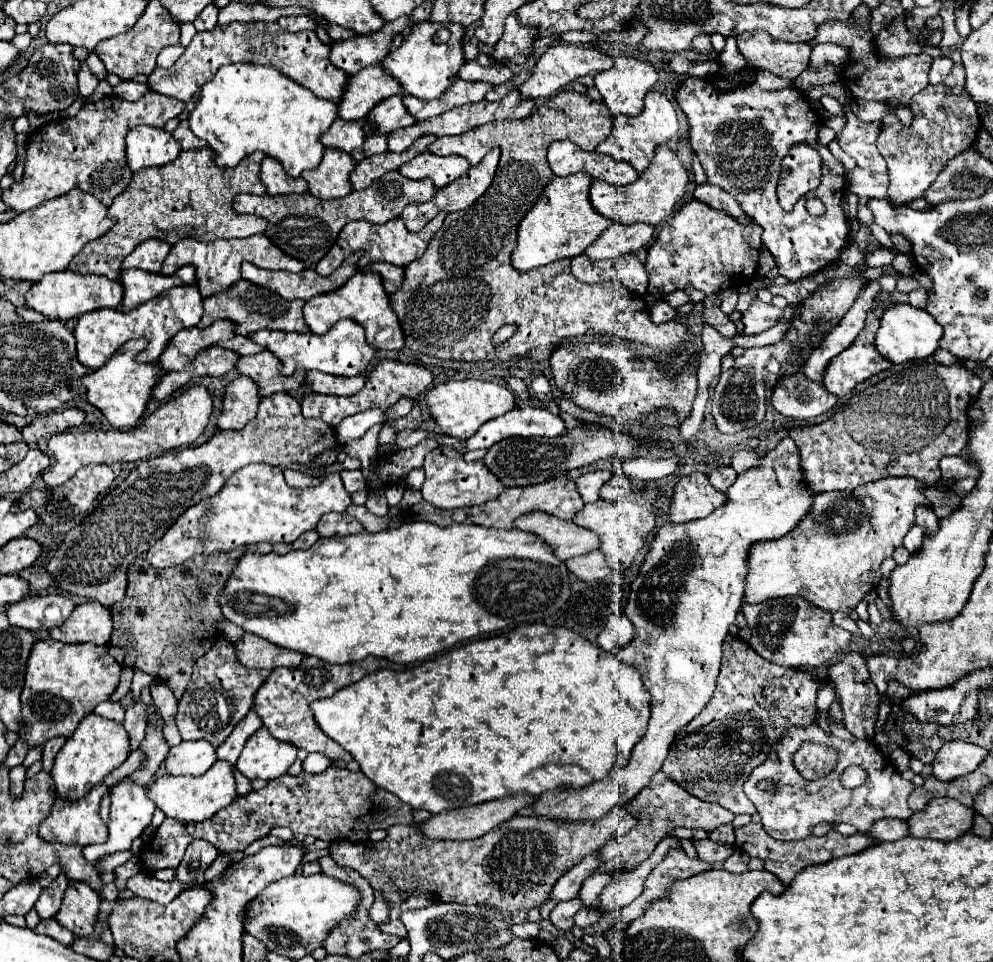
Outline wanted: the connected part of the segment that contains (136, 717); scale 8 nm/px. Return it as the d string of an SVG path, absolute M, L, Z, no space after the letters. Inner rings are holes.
M133 701L127 709L125 709L125 719L123 719L123 725L129 733L129 739L131 739L131 749L135 751L139 747L139 743L143 741L145 737L145 727L147 727L147 703L143 701Z

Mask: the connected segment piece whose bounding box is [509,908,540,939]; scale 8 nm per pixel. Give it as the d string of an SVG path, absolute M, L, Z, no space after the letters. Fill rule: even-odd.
M533 908L528 913L528 921L521 925L514 925L509 927L509 931L516 937L523 939L535 939L540 932L539 927L540 910L539 908Z

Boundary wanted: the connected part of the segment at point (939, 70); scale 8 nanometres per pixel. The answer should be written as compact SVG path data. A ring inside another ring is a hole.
M937 57L937 59L933 59L933 67L929 71L929 83L941 83L949 75L951 67L953 67L951 57Z

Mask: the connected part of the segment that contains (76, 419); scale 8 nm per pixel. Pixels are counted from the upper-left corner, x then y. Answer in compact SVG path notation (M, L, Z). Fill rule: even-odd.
M65 409L65 411L59 411L57 415L67 415L67 429L69 427L79 427L85 419L85 413L81 409Z

